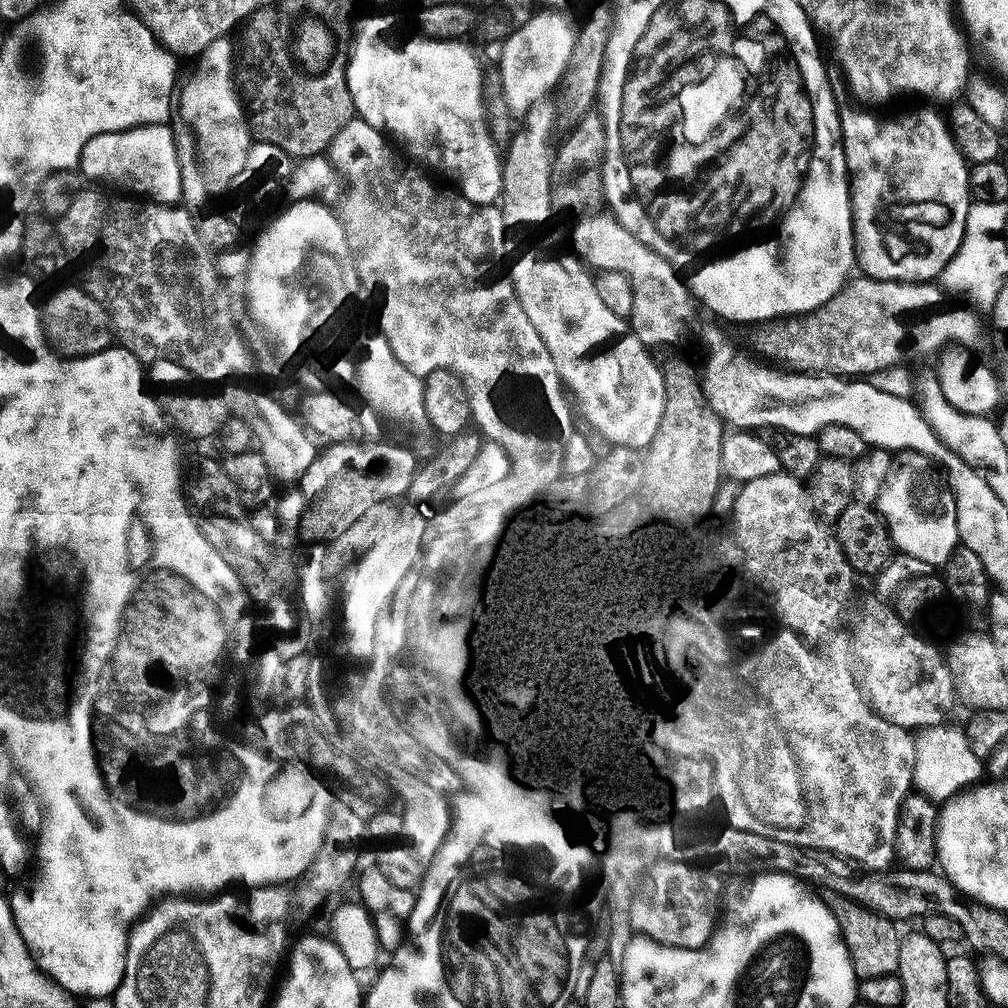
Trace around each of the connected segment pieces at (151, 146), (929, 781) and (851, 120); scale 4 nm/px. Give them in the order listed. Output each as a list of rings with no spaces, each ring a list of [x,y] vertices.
[[[167,123],[146,124],[90,138],[82,150],[78,168],[85,181],[101,180],[104,184],[113,184],[116,187],[113,189],[158,204],[172,206],[180,200],[179,158],[176,156],[173,129]]]
[[[952,727],[921,728],[914,736],[916,765],[912,779],[919,791],[937,802],[947,802],[959,796],[961,792],[971,789],[982,776],[982,761],[976,757],[974,750],[970,750],[967,735],[961,729],[959,732]]]
[[[932,106],[930,114],[922,118],[875,116],[860,108],[848,108],[840,112],[840,134],[850,177],[859,271],[876,280],[935,281],[964,241],[970,207],[969,165],[954,142],[947,119]]]

